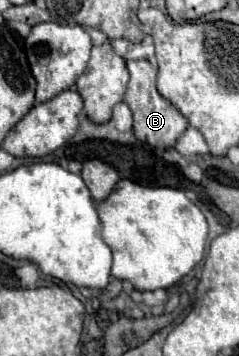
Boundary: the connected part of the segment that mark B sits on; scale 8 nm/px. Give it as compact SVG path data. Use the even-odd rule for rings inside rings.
M128 60L128 72L130 72L130 82L128 90L124 94L124 102L132 110L134 116L134 134L138 140L148 142L150 146L156 148L172 148L176 140L182 136L186 130L188 122L186 118L168 102L164 100L158 90L156 90L156 66L152 66L148 60Z

